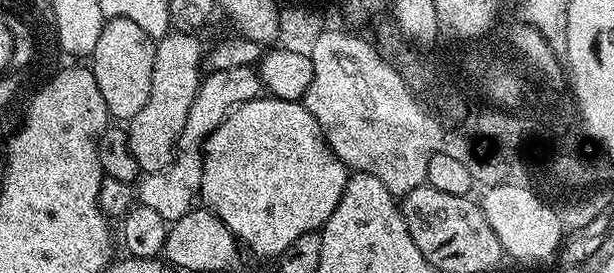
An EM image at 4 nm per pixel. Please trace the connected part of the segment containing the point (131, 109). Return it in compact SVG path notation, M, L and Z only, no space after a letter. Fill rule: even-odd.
M109 18L103 23L100 38L96 38L96 46L92 53L92 71L96 78L96 86L100 86L100 94L104 94L106 111L115 121L129 122L140 110L144 110L144 102L148 102L148 94L152 90L152 62L156 41L132 18Z

